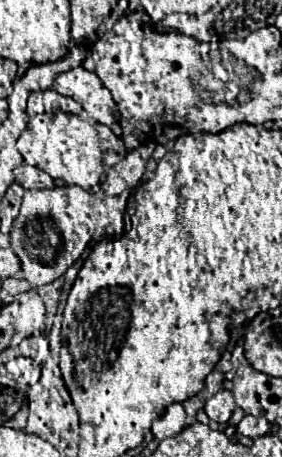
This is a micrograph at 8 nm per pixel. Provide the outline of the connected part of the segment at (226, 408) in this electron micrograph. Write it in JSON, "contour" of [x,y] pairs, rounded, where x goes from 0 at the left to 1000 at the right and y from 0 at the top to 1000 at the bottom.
{"contour":[[[787,851],[773,856],[766,864],[752,864],[730,886],[723,886],[723,904],[745,921],[766,921],[766,926],[809,926],[809,917],[823,912],[837,895],[837,882],[830,882],[830,869],[816,856]]]}

